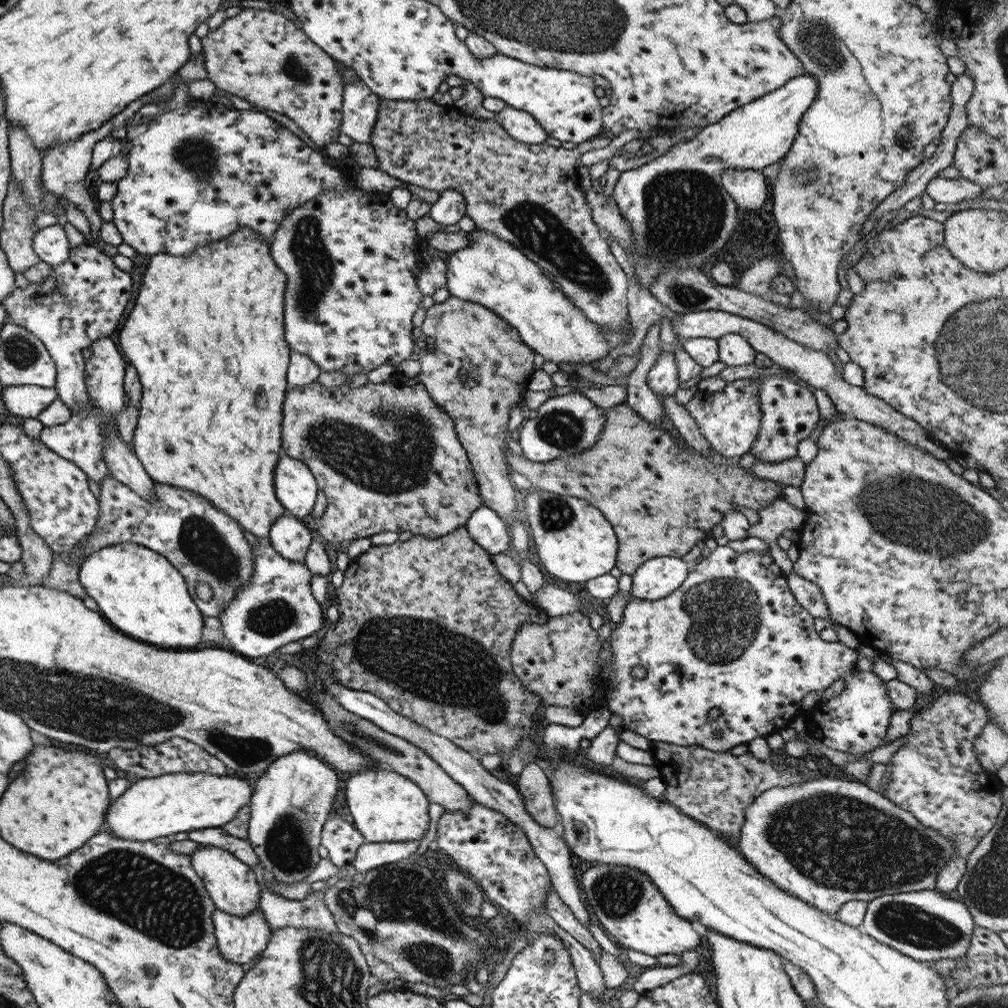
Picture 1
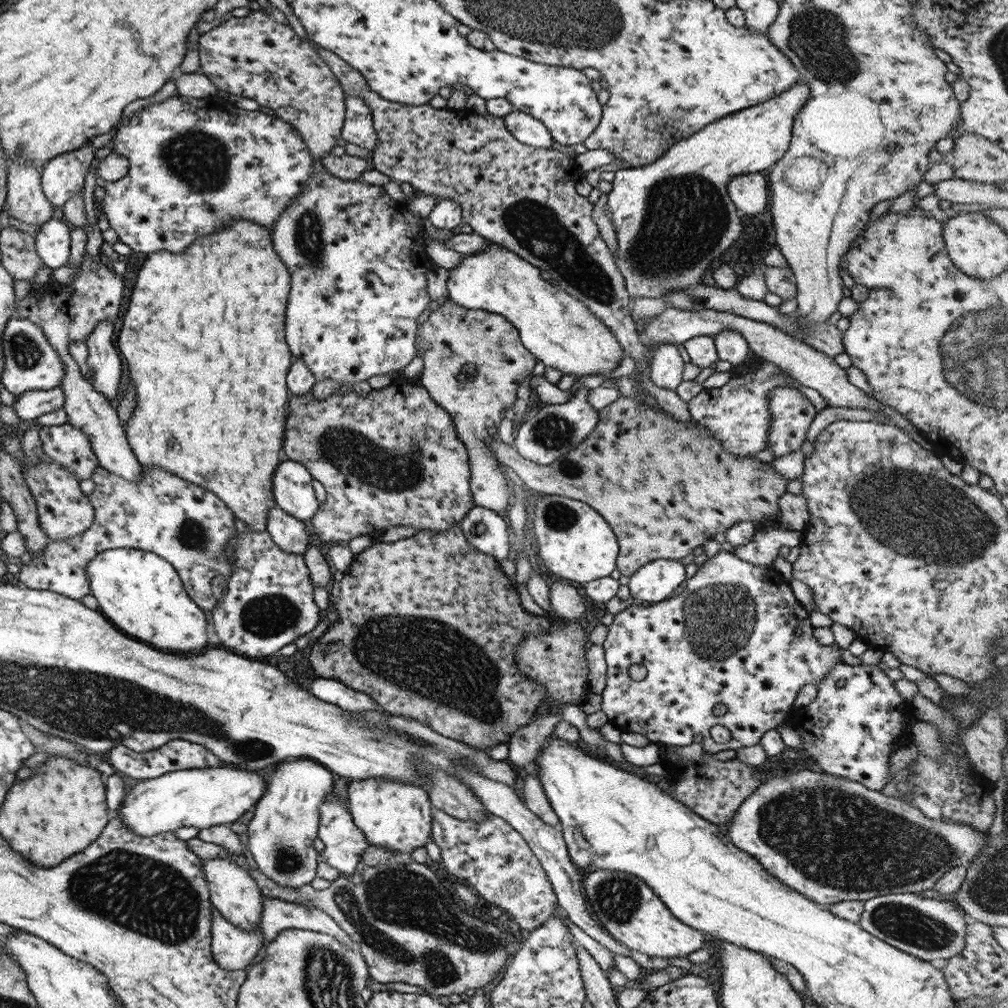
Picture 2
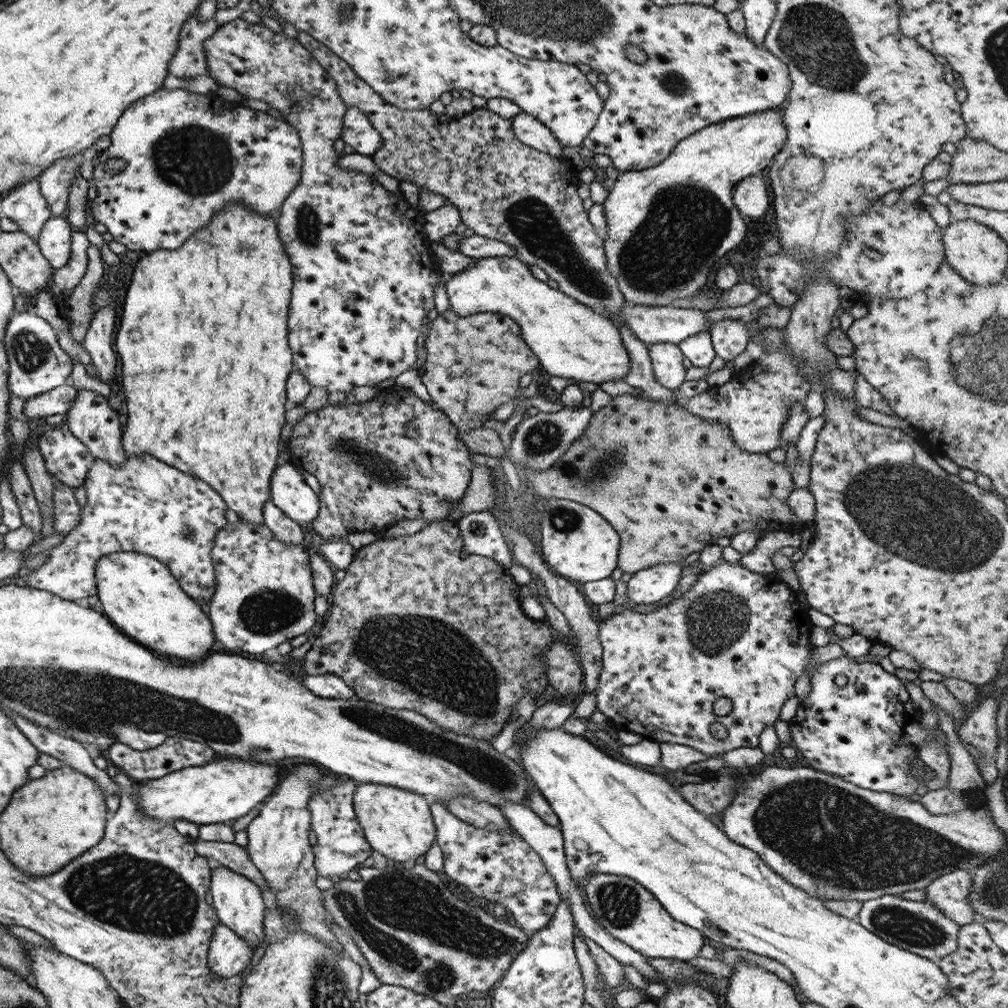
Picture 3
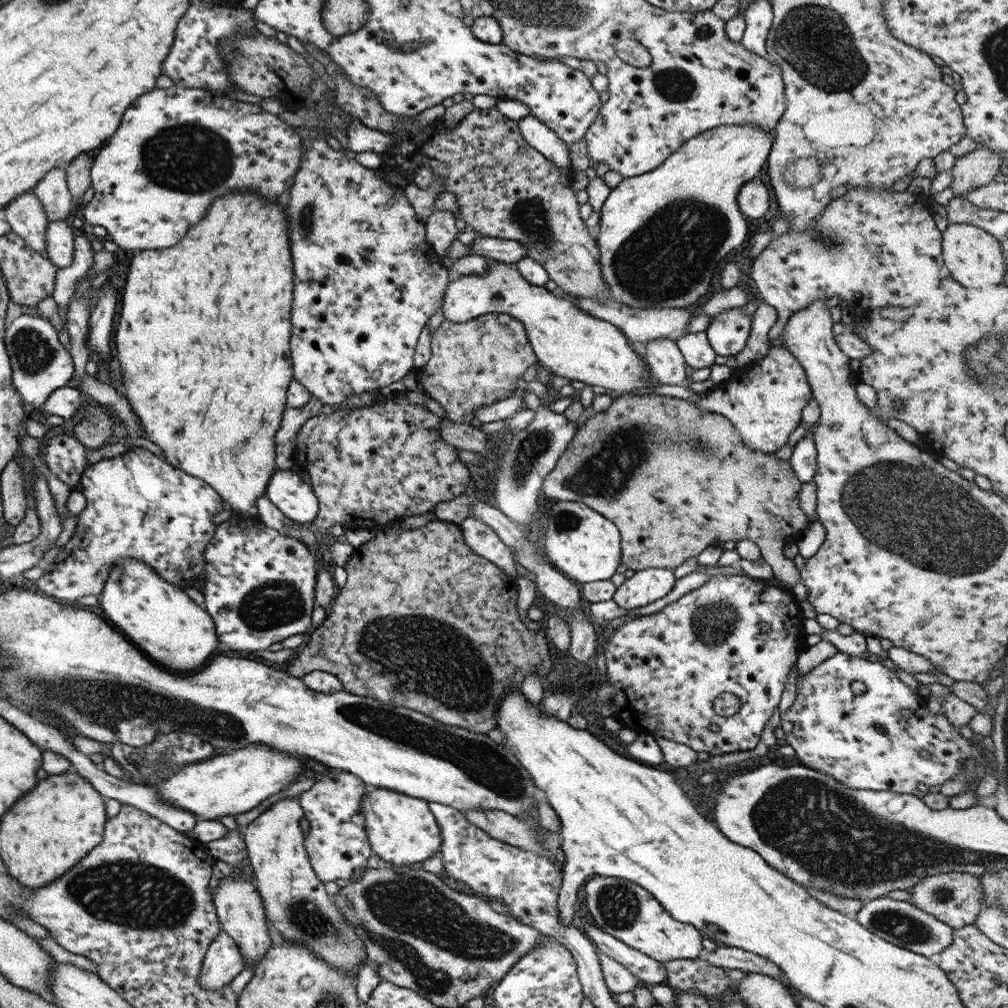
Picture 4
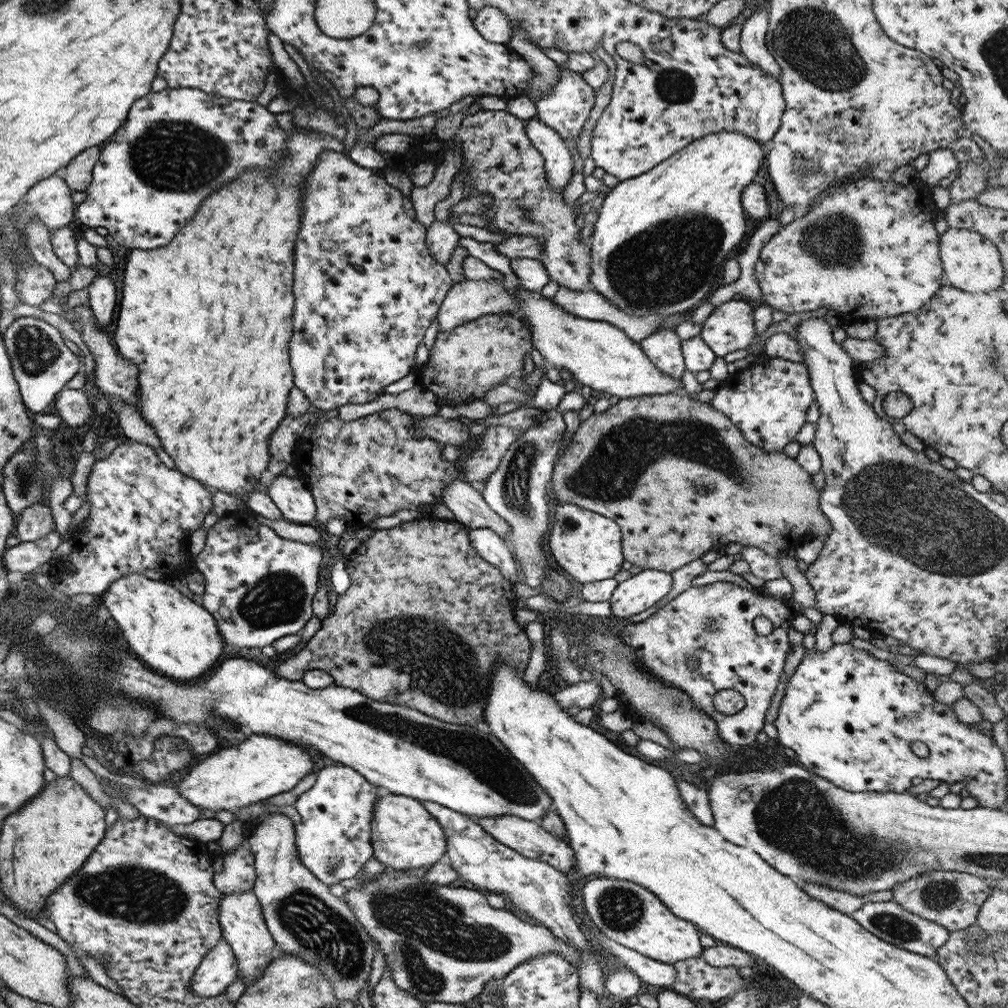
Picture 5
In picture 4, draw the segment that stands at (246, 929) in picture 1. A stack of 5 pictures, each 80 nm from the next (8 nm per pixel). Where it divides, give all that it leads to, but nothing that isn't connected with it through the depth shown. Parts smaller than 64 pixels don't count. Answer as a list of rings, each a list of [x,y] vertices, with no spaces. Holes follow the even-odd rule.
[[[227,934],[219,936],[207,947],[199,973],[199,982],[203,990],[219,990],[231,982],[245,967],[239,947]]]

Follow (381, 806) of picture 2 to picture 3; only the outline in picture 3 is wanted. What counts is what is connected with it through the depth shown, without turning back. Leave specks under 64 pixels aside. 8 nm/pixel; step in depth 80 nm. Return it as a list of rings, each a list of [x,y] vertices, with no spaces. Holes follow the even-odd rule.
[[[356,783],[352,807],[367,844],[395,863],[414,862],[435,840],[428,801],[420,794],[375,783]]]

